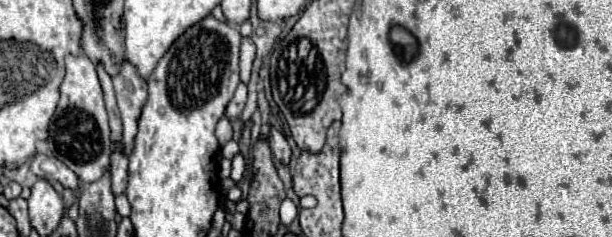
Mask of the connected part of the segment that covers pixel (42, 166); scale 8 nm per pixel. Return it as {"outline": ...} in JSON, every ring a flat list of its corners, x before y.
{"outline":[[45,154,33,156,31,172,37,178,59,180,63,184,63,188,69,188,69,190,77,190,79,188,79,178,75,176,75,172,69,170,61,160,57,160,53,156,45,156]]}

